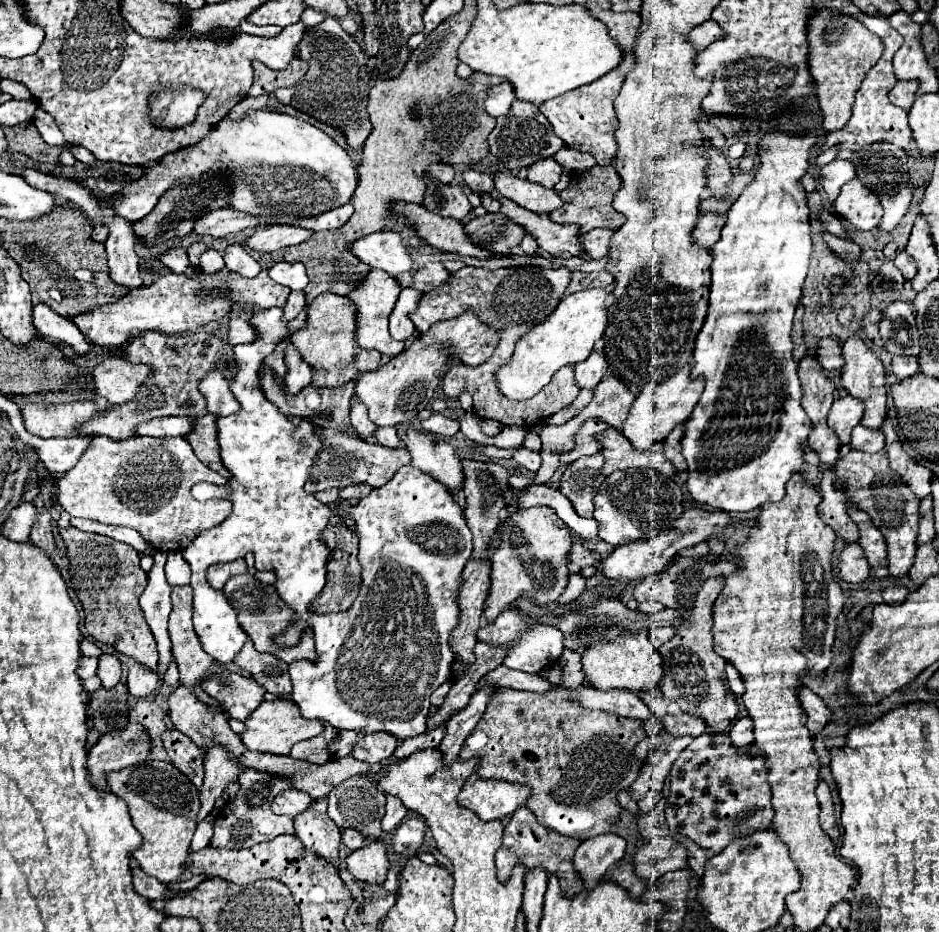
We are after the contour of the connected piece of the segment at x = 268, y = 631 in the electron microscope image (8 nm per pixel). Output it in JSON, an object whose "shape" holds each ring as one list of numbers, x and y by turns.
{"shape":[[243,574,243,576,237,576,237,578,231,578,225,588,223,588,225,596,229,598,229,604,235,608,237,612,237,620,241,624,241,628,249,634,249,638,253,640,255,648,259,652,269,652,269,654,275,654,277,658,281,658,283,662,291,664,295,660,309,660,309,662,317,662,317,652,315,652,315,644,313,644,313,630,307,626,303,632,301,632,301,640,295,644,295,646,279,646,275,642,275,638,279,634,283,634,291,624,293,624,293,618,295,618,295,610,291,606,287,606,281,596,277,594,277,590,271,586,271,584,263,584,259,582,255,576,251,574]]}

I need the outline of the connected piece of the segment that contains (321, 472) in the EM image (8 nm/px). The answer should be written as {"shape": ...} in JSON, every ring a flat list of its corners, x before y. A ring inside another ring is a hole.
{"shape":[[325,428,321,440,323,440,323,452,321,452,321,458,317,458,317,466,313,466,313,474,309,476,309,482,313,482,315,486,307,486,307,492,311,492,311,494,329,490,333,486,345,488,349,484,359,484,359,482,379,488,387,480,393,478,395,470,399,470,401,466,411,462,407,448,385,448,381,444,361,442,355,436,341,434,333,428]]}

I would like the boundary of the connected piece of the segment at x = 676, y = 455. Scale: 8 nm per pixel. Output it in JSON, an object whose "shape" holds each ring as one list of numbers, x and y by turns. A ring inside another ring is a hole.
{"shape":[[685,422,679,424,667,438,665,438,665,456,673,462,673,466,683,472,685,470,685,458,681,454,681,438,683,438,683,432,685,430]]}

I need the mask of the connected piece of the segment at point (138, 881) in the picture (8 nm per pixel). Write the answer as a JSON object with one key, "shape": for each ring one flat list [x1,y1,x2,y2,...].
{"shape":[[131,860,131,872,133,872,133,886,135,886,135,890,143,896,143,898,147,898,147,900,159,900,159,898,173,898,173,896,177,896,177,894,187,894,185,890,181,890,181,892,177,892,177,890,171,890,169,888,169,884,163,884,163,882,159,882,157,878,151,878,151,876,147,876,141,868,139,868,139,864,135,862,135,860]]}

